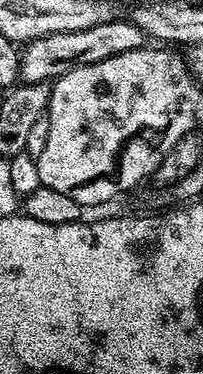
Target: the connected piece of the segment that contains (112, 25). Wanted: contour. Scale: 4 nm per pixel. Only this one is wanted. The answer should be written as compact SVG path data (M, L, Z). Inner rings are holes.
M132 20L121 21L95 24L95 28L83 28L79 32L55 32L51 36L43 36L28 43L19 54L20 81L49 82L60 78L62 74L77 66L95 64L99 60L107 60L123 52L142 49L147 42L145 33Z

